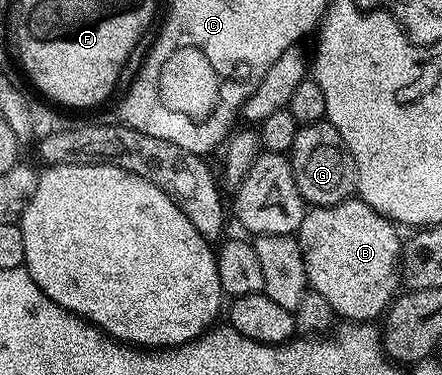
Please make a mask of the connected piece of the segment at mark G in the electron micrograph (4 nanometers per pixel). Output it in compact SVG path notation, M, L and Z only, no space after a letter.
M327 119L297 127L290 159L294 182L298 182L298 190L309 205L325 208L340 204L356 192L354 158L344 145L342 134L338 134L336 127L328 123Z

